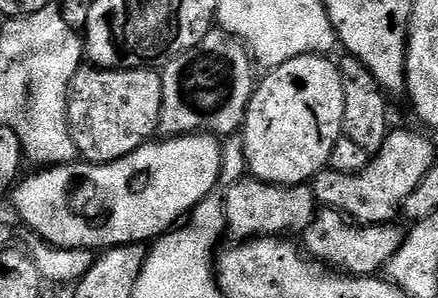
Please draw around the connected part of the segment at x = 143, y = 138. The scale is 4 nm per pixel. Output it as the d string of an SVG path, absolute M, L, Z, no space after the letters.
M95 66L81 67L68 93L68 128L72 132L74 146L77 153L89 164L109 164L118 158L126 158L134 150L141 148L143 144L149 143L157 135L160 127L160 115L162 114L162 75L159 71L150 68L125 68L123 70L109 70Z

